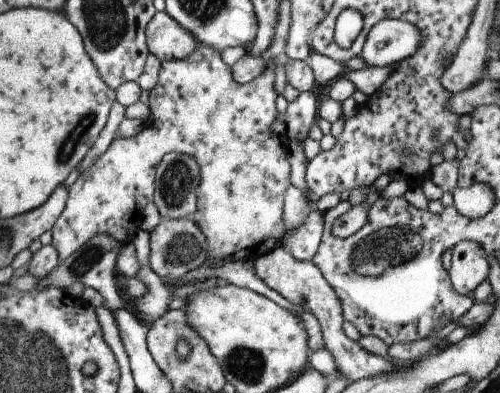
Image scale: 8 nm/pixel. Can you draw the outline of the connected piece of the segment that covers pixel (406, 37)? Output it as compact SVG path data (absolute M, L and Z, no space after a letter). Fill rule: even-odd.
M381 20L369 30L361 58L367 68L389 68L413 56L421 44L423 34L411 22Z

